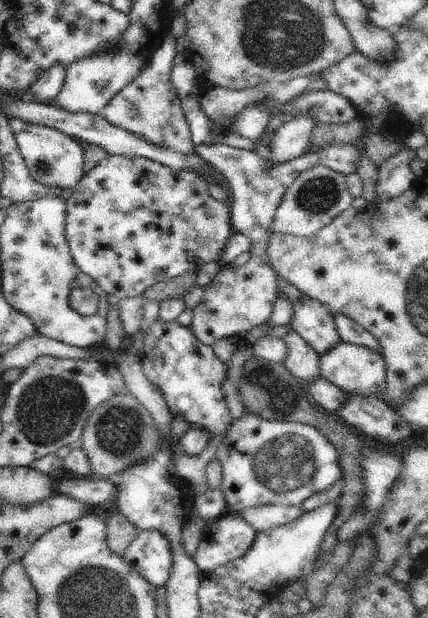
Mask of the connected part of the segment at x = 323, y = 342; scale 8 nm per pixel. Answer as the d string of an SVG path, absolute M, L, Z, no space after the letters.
M314 298L294 305L290 325L319 356L326 355L328 351L334 350L336 345L342 343L329 305L320 303Z

